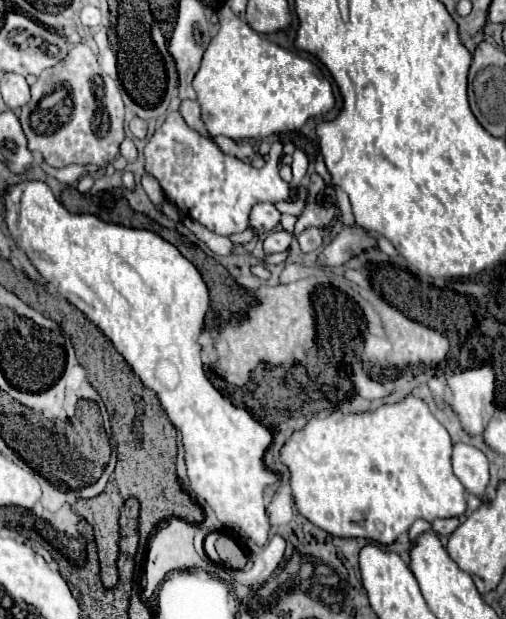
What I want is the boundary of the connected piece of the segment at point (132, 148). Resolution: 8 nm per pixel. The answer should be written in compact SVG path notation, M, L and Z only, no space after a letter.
M126 137L126 139L122 141L122 145L120 145L120 155L126 157L128 163L132 163L132 161L138 157L138 153L136 153L136 145L134 145L134 141L132 141L130 137Z

